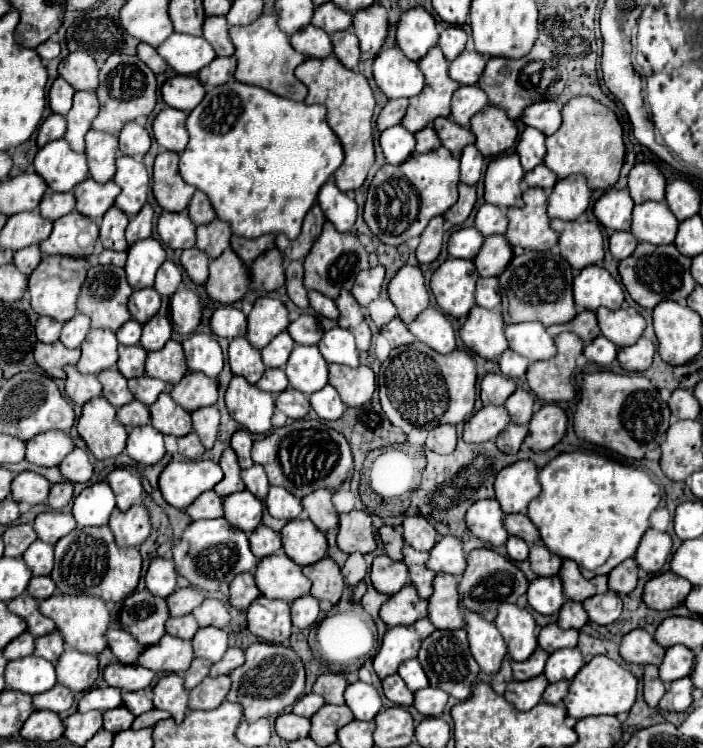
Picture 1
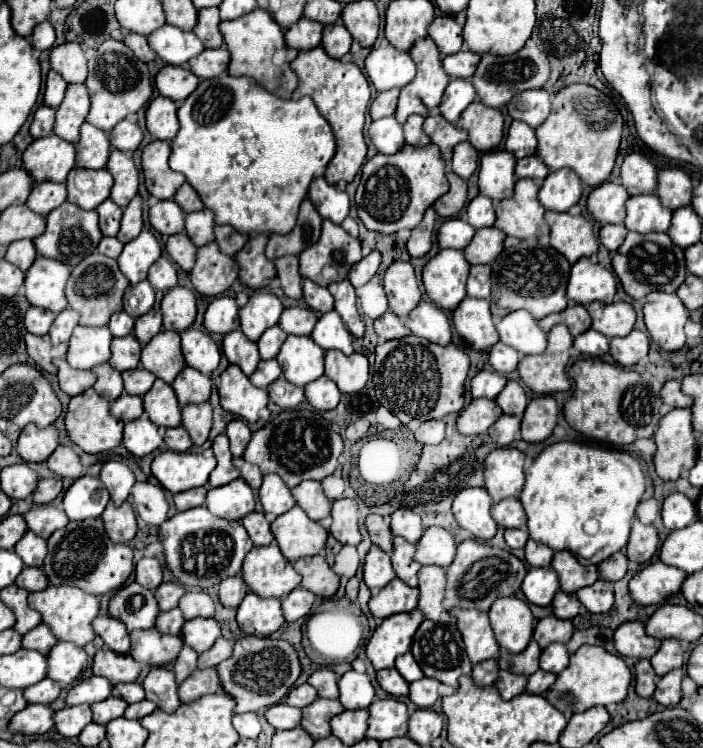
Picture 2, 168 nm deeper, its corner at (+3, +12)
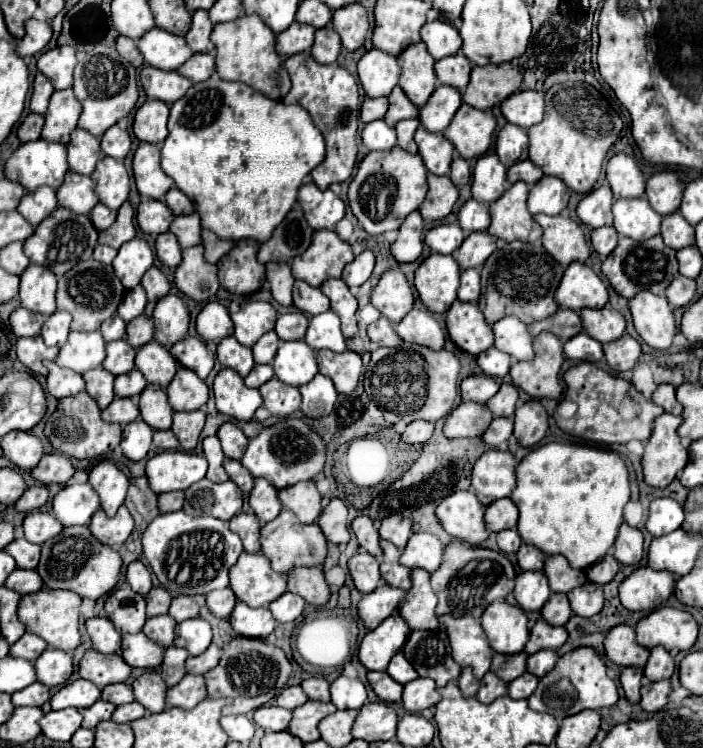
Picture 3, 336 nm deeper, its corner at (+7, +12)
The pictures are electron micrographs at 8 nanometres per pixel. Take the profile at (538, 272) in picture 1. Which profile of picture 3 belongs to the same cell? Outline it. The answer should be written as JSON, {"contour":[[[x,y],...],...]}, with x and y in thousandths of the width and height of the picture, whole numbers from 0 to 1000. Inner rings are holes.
{"contour":[[[724,324],[718,332],[704,334],[684,364],[684,412],[696,433],[718,422],[741,422],[747,433],[775,428],[792,417],[795,406],[787,390],[801,369],[801,356],[775,337],[770,324]]]}

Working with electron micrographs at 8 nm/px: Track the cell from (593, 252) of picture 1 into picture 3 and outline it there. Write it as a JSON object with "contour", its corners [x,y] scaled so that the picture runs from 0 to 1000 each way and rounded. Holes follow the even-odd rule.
{"contour":[[[764,286],[761,297],[772,305],[772,332],[801,356],[812,350],[832,350],[841,340],[826,302],[801,289]]]}

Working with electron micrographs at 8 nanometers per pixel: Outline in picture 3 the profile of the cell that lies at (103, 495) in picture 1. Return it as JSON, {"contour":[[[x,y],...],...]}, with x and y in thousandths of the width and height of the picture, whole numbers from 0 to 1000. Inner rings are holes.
{"contour":[[[98,647],[75,666],[75,687],[90,703],[127,701],[129,690],[144,679],[135,652],[121,647]]]}

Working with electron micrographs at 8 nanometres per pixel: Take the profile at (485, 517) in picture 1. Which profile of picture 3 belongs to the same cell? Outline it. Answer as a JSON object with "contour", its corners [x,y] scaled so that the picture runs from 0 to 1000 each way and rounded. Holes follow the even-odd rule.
{"contour":[[[673,655],[644,658],[622,676],[622,690],[630,706],[642,717],[673,730],[684,727],[696,717],[696,709],[687,698],[687,684],[690,676],[684,676]]]}

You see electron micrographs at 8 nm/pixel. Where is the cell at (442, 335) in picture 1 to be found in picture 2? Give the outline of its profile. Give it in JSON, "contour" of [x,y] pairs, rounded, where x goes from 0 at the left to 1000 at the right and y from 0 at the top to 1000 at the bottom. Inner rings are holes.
{"contour":[[[602,401],[593,406],[593,412],[587,412],[576,428],[576,436],[585,441],[585,447],[599,449],[610,457],[627,463],[636,463],[642,457],[642,433],[636,428],[636,420],[610,401]]]}

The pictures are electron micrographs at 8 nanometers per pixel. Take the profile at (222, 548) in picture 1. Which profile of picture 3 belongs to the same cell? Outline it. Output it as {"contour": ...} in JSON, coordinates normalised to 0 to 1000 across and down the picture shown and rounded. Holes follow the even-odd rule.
{"contour":[[[260,682],[255,684],[243,684],[243,687],[226,687],[203,711],[203,738],[223,770],[223,775],[229,778],[229,783],[240,791],[246,791],[246,797],[255,794],[294,794],[306,786],[320,786],[326,783],[326,759],[337,751],[340,741],[346,738],[346,727],[343,719],[329,711],[329,706],[323,703],[323,698],[309,695],[309,693],[297,693],[297,690],[269,690]]]}

